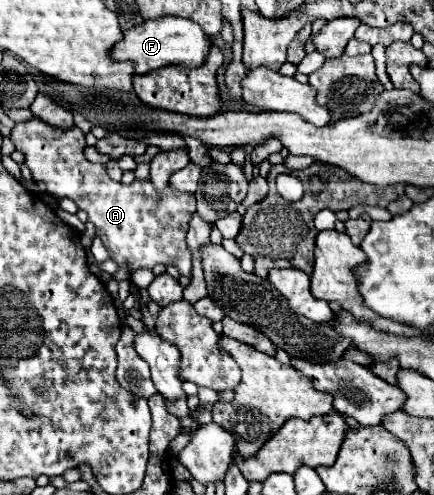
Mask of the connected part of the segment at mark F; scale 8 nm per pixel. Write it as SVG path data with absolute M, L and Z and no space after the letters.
M164 16L158 20L148 20L142 26L126 30L122 40L116 42L110 50L112 60L128 60L134 64L136 74L146 74L150 70L168 66L168 64L184 64L188 68L196 68L206 60L208 48L212 40L200 30L196 22L182 20L176 16Z

